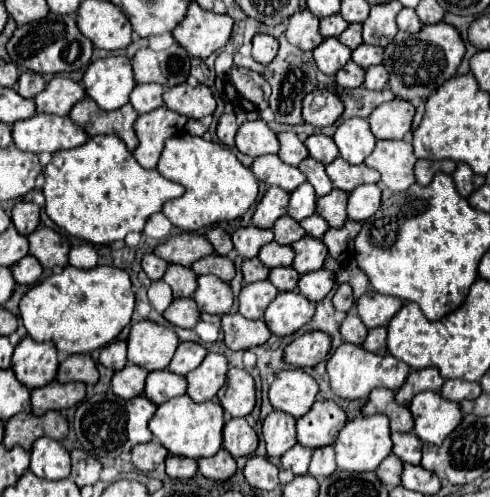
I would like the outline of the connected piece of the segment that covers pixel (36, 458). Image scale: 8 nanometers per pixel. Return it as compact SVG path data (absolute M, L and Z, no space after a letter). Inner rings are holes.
M38 438L32 446L32 460L30 470L38 478L46 480L62 480L70 476L70 454L68 450L52 440L52 438Z

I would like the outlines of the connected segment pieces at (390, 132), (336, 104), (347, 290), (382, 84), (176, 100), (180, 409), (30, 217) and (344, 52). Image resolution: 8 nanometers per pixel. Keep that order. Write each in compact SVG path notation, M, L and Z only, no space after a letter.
M392 100L380 104L368 118L372 134L378 140L400 140L410 132L414 106L406 100Z
M328 90L310 92L304 98L302 116L304 116L304 122L308 122L312 126L318 126L318 128L330 126L342 116L342 112L344 112L342 100Z
M340 284L334 298L332 298L332 304L336 310L342 310L342 312L348 312L352 306L354 306L354 298L352 298L352 288L350 284Z
M372 66L366 70L366 82L364 86L368 90L384 90L388 86L388 72L384 66Z
M180 84L176 88L168 88L164 92L164 104L170 110L180 112L194 120L200 120L216 110L216 100L214 100L210 88L204 84L200 84L200 86Z
M188 394L172 398L158 406L154 418L150 420L150 430L154 440L158 440L170 454L188 456L188 458L204 458L214 456L222 448L222 428L226 416L224 408L218 402L194 402Z
M16 202L12 208L12 224L18 232L28 236L32 230L36 230L40 222L40 206L34 202Z
M324 38L324 42L314 50L314 62L324 74L332 76L350 60L350 54L350 48L338 38Z

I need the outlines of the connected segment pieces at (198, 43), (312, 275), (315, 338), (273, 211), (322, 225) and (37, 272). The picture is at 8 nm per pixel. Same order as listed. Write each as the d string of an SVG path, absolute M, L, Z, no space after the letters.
M190 2L184 20L172 30L172 34L190 56L208 58L212 52L228 44L232 26L234 20L228 14L220 16L202 10L196 2Z
M320 268L320 270L314 270L314 272L308 272L308 274L300 276L298 290L300 290L310 302L320 302L320 300L326 298L326 294L332 290L334 282L336 282L334 272L330 272L330 270L326 270L326 268Z
M314 330L292 340L284 350L284 360L298 368L312 368L330 352L332 338L326 332Z
M272 186L264 198L260 200L260 204L254 210L252 222L258 228L272 228L270 224L274 224L280 216L286 214L288 210L288 200L290 200L290 192L284 192L282 188Z
M312 214L312 216L304 218L300 224L302 224L302 228L306 230L306 234L310 234L310 236L314 236L314 238L322 238L324 232L330 228L328 222L326 222L322 216L318 216L318 214Z
M24 256L24 260L16 262L12 268L14 280L24 286L34 286L42 276L42 266L34 256Z

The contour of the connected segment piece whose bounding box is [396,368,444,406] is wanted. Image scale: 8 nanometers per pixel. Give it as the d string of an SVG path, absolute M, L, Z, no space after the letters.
M422 368L422 370L414 370L410 372L410 376L406 378L404 386L396 392L396 400L404 406L408 406L412 402L412 398L418 394L418 392L424 392L424 390L434 390L434 392L440 392L444 384L444 378L440 376L438 368Z

